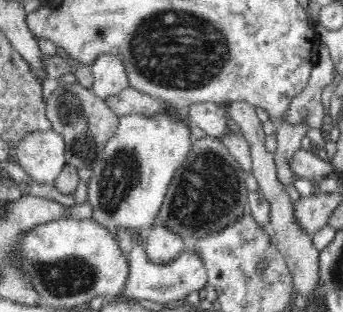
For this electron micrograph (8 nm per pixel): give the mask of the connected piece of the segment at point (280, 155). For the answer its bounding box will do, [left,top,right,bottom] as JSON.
[274,122,309,187]

